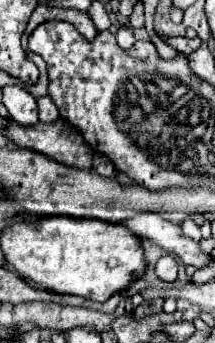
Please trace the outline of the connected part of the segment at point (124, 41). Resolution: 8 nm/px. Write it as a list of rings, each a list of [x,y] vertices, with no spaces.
[[[121,27],[119,33],[117,33],[117,45],[119,45],[121,49],[129,49],[129,47],[133,47],[133,43],[135,43],[135,37],[133,37],[131,29]]]

